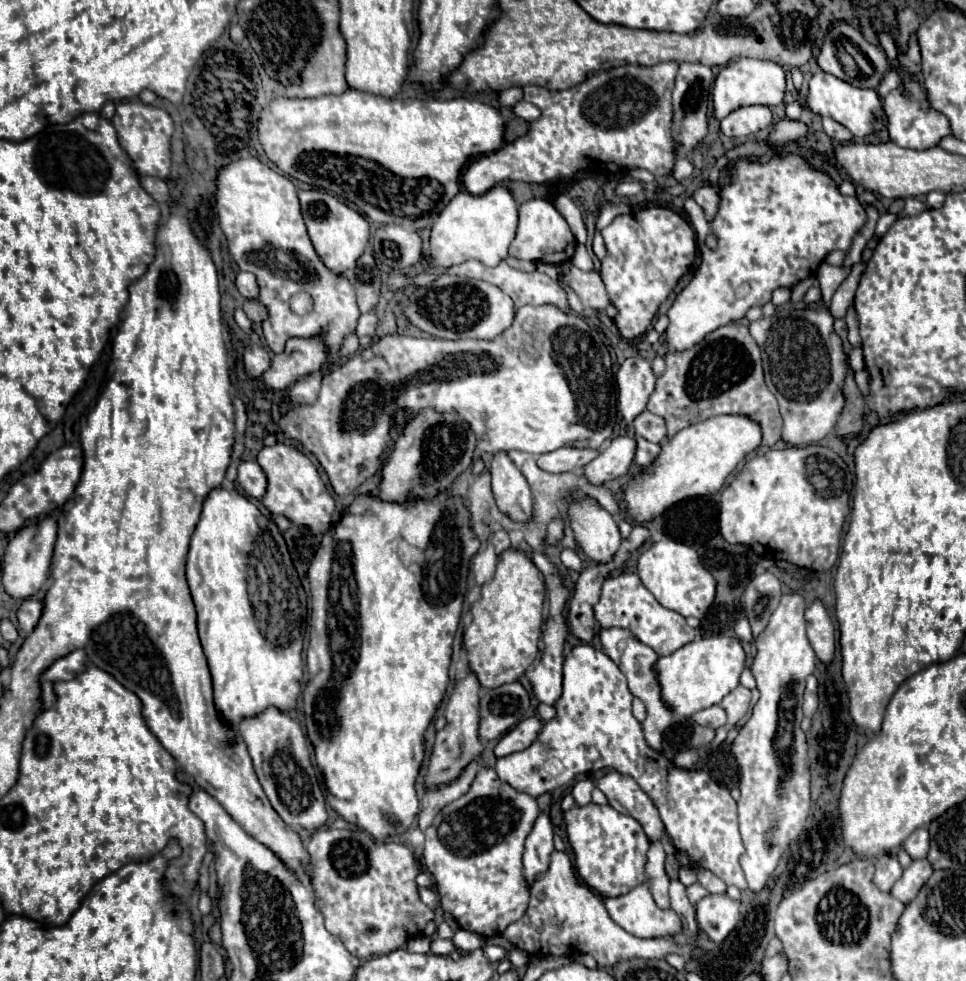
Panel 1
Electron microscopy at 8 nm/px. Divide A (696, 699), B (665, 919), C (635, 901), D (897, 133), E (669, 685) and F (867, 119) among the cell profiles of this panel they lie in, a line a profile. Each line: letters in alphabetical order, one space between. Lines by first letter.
A E
B C
D
F

